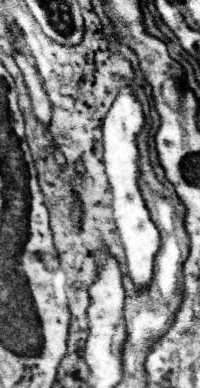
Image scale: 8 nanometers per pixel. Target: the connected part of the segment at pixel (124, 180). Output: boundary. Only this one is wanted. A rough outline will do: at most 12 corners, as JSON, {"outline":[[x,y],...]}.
{"outline":[[130,86],[104,118],[104,166],[128,276],[146,290],[160,232],[140,192],[146,118]]}

